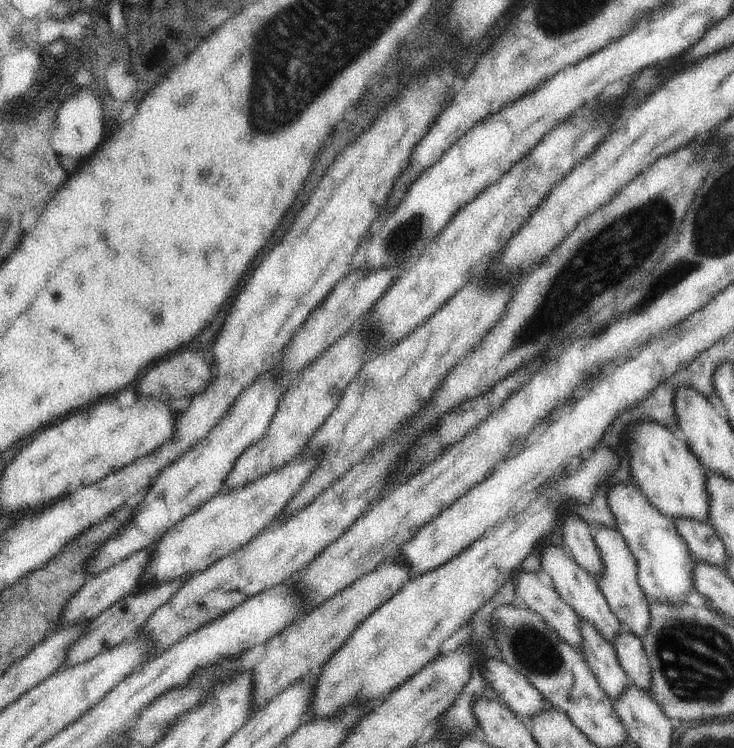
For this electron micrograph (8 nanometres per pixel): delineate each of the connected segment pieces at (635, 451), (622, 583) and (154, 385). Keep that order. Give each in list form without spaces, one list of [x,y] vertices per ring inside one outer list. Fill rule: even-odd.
[[[639,419],[631,423],[619,439],[619,448],[625,448],[629,455],[630,476],[632,483],[643,491],[643,495],[660,511],[660,514],[670,518],[692,518],[708,523],[710,512],[710,494],[706,484],[707,468],[690,452],[686,436],[676,426],[660,426],[652,420]]]
[[[598,526],[598,528],[592,529],[594,542],[596,542],[596,546],[600,550],[600,556],[602,556],[602,562],[604,562],[604,574],[594,576],[594,580],[600,588],[600,592],[604,594],[610,610],[620,620],[623,628],[637,637],[644,636],[644,632],[650,626],[650,610],[648,610],[647,596],[637,581],[638,564],[636,558],[630,552],[628,544],[626,544],[624,537],[616,527]]]
[[[186,350],[184,356],[182,354],[176,354],[160,364],[156,364],[148,374],[146,378],[140,382],[138,390],[140,390],[140,396],[144,398],[172,398],[174,400],[174,406],[178,410],[184,410],[186,406],[190,406],[188,402],[192,402],[192,392],[190,390],[196,390],[196,392],[204,392],[204,386],[208,386],[212,382],[212,360],[206,358],[206,354],[200,350]],[[198,360],[200,360],[200,380],[198,380]]]

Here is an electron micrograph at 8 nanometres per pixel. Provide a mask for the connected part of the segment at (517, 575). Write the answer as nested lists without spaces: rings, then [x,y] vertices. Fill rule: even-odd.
[[[512,572],[515,594],[528,607],[540,613],[540,616],[558,632],[560,640],[570,646],[582,647],[580,620],[576,611],[556,592],[542,583],[536,572]]]

